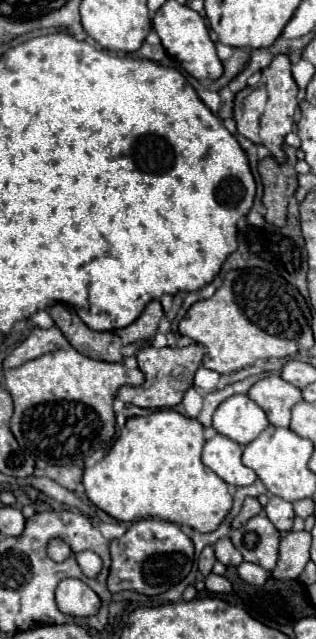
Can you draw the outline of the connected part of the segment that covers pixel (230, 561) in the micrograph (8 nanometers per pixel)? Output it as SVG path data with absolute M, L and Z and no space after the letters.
M220 538L216 544L214 544L214 552L216 552L216 558L224 564L224 566L240 566L244 562L242 554L234 548L232 540L230 538Z

